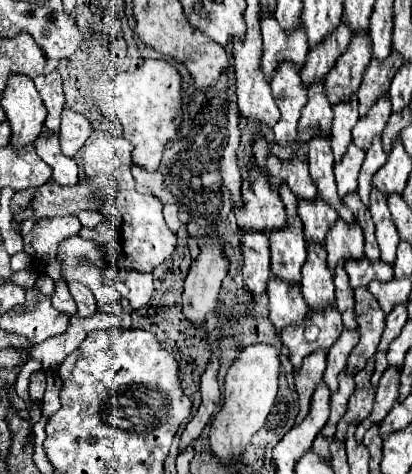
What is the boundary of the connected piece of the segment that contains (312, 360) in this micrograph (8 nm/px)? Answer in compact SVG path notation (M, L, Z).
M324 349L312 351L302 361L302 367L298 371L294 371L294 385L296 385L298 397L300 397L300 413L298 413L296 423L300 423L306 417L314 387L322 381L322 375L326 369L326 355L328 355L328 351L324 351Z

